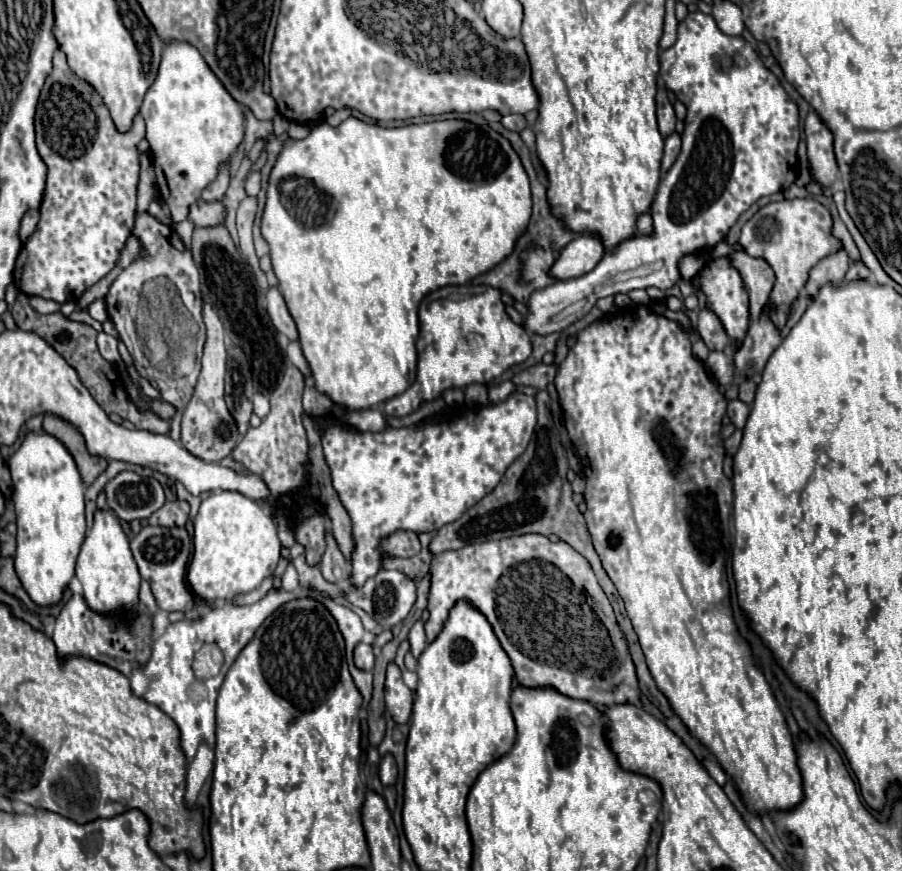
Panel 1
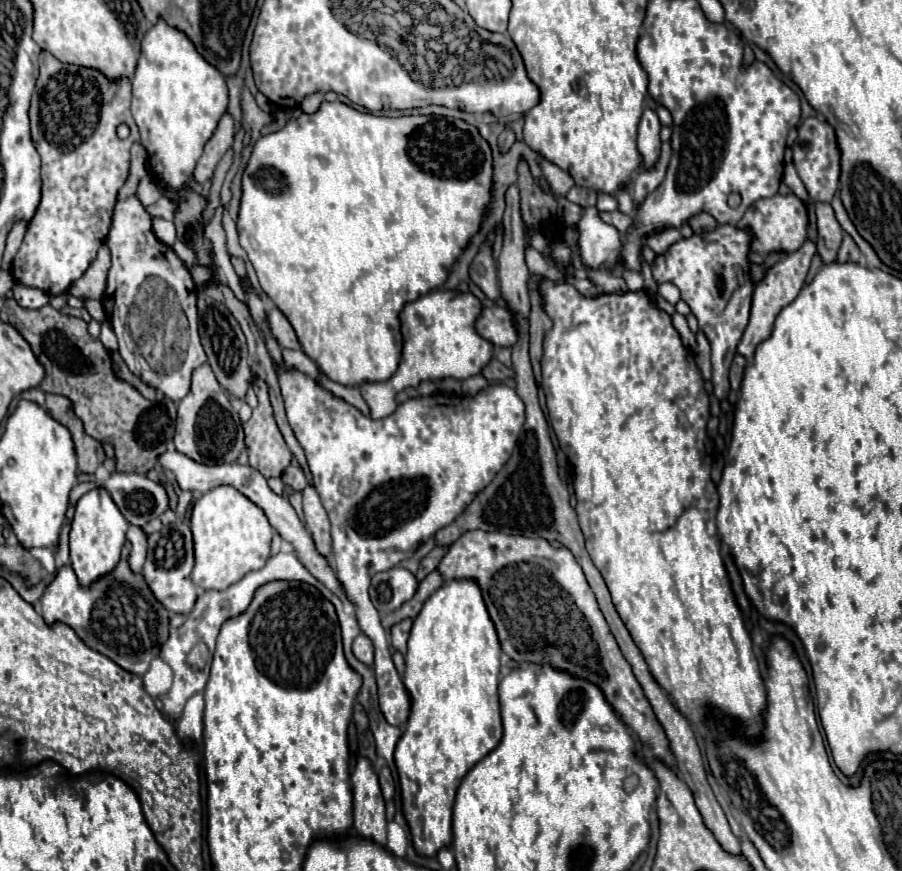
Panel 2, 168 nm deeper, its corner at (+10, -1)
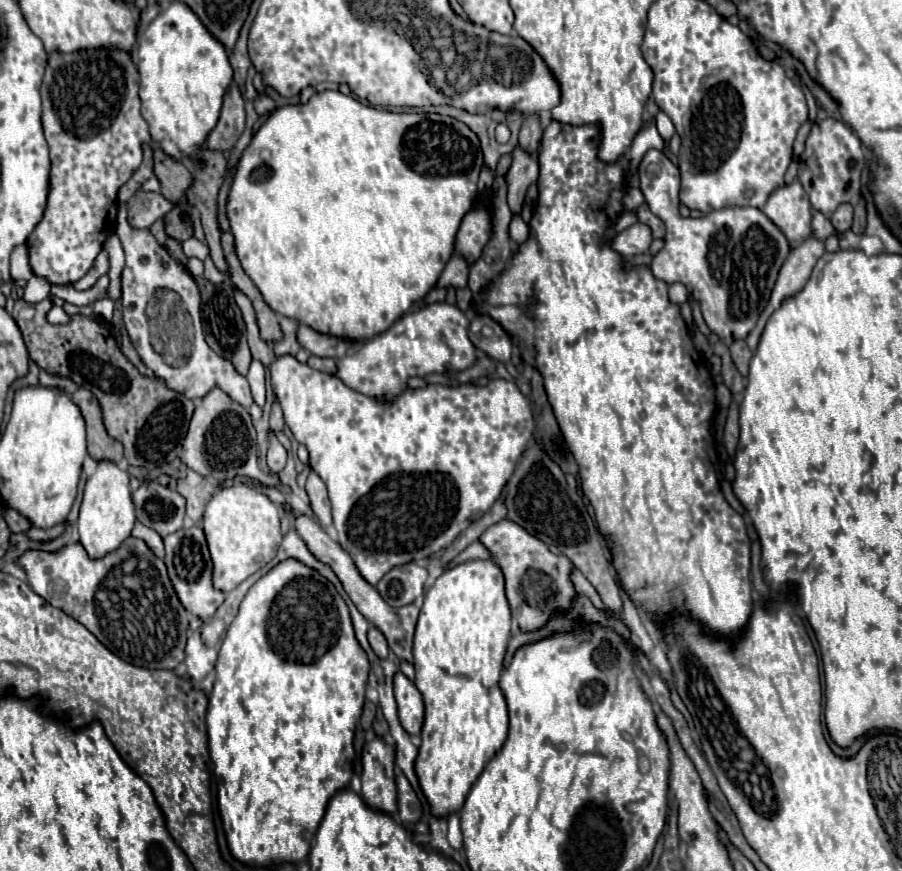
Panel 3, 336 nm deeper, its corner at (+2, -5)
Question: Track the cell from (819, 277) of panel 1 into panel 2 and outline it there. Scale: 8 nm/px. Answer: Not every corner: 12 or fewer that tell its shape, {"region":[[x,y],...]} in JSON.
{"region":[[830,204],[815,205],[816,248],[822,262],[836,260],[844,230]]}

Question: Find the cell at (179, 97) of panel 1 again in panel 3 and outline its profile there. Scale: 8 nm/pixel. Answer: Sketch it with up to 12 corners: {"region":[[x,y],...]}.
{"region":[[182,2],[136,54],[142,116],[180,162],[206,142],[228,54]]}

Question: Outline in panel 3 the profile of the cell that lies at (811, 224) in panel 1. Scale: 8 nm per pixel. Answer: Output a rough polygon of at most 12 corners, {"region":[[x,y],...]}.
{"region":[[800,182],[774,190],[762,210],[788,238],[810,236]]}

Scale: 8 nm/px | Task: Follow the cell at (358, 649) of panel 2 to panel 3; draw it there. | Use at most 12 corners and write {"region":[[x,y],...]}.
{"region":[[374,626],[368,642],[378,658],[388,658],[388,642]]}

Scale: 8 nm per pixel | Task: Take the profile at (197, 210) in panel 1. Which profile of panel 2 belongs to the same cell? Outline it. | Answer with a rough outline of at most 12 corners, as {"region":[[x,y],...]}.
{"region":[[166,196],[144,206],[152,218],[172,220],[174,202]]}

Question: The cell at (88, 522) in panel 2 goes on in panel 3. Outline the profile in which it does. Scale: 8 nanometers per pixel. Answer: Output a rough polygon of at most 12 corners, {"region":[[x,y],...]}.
{"region":[[98,462],[78,516],[92,560],[118,550],[134,522],[128,472]]}

